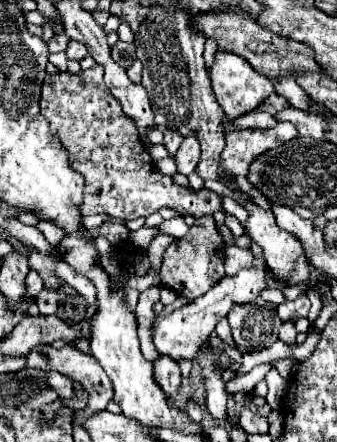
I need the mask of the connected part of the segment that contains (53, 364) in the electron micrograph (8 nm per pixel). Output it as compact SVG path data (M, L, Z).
M40 344L40 346L36 346L26 358L28 358L28 368L38 368L38 370L46 370L46 372L60 372L60 374L68 376L72 382L82 384L82 388L90 394L90 402L88 402L86 412L82 412L82 410L76 412L76 414L82 414L82 418L84 418L84 414L96 414L96 412L100 412L100 410L106 410L108 402L110 402L112 396L114 396L112 382L110 382L110 378L104 374L104 370L100 370L100 364L96 362L96 358L92 358L92 354L86 354L86 352L76 350L76 346L72 346L72 344L66 344L66 346L60 348L60 350L52 348L50 344Z

